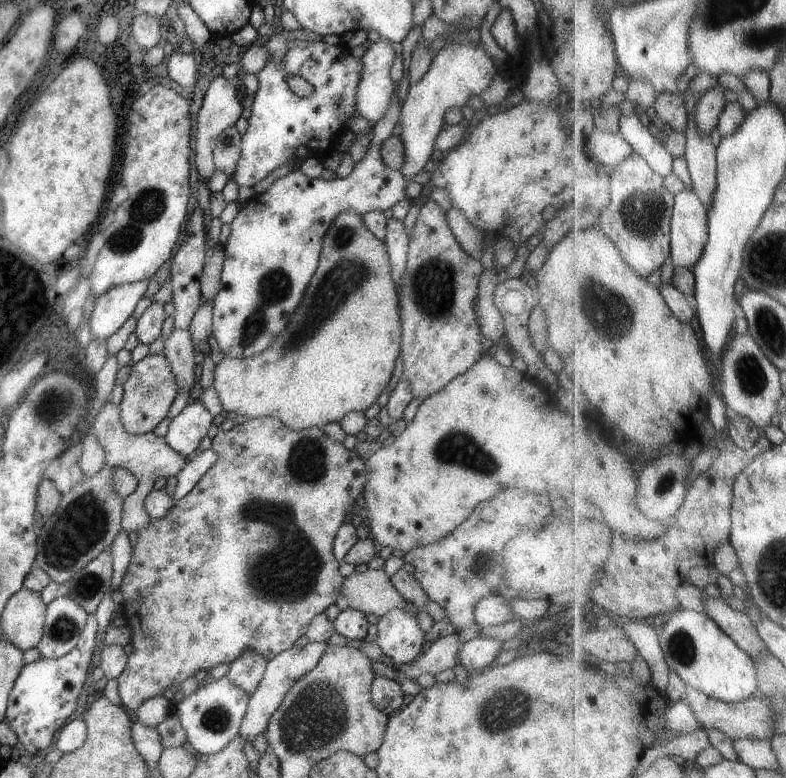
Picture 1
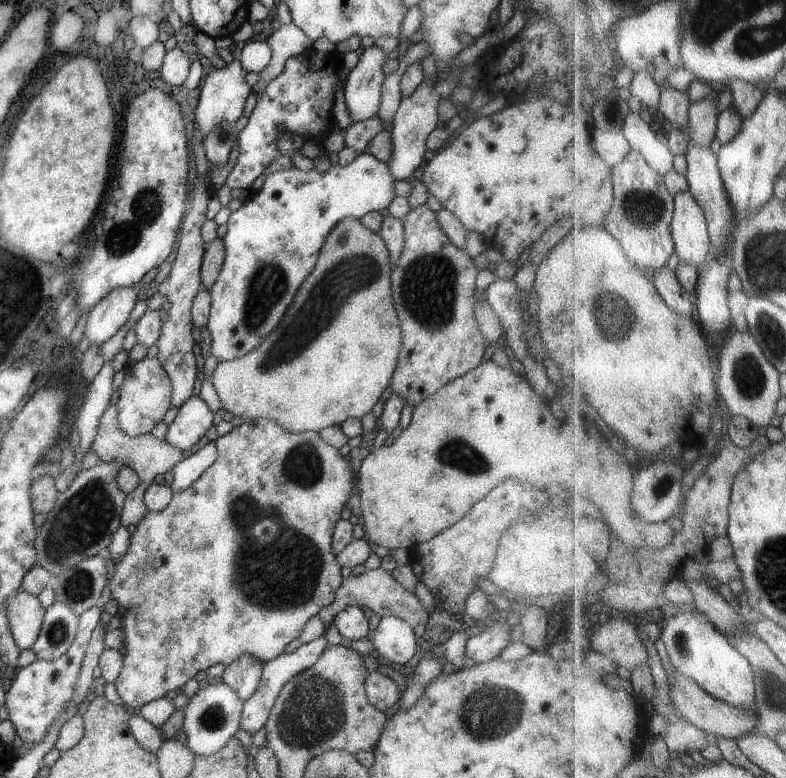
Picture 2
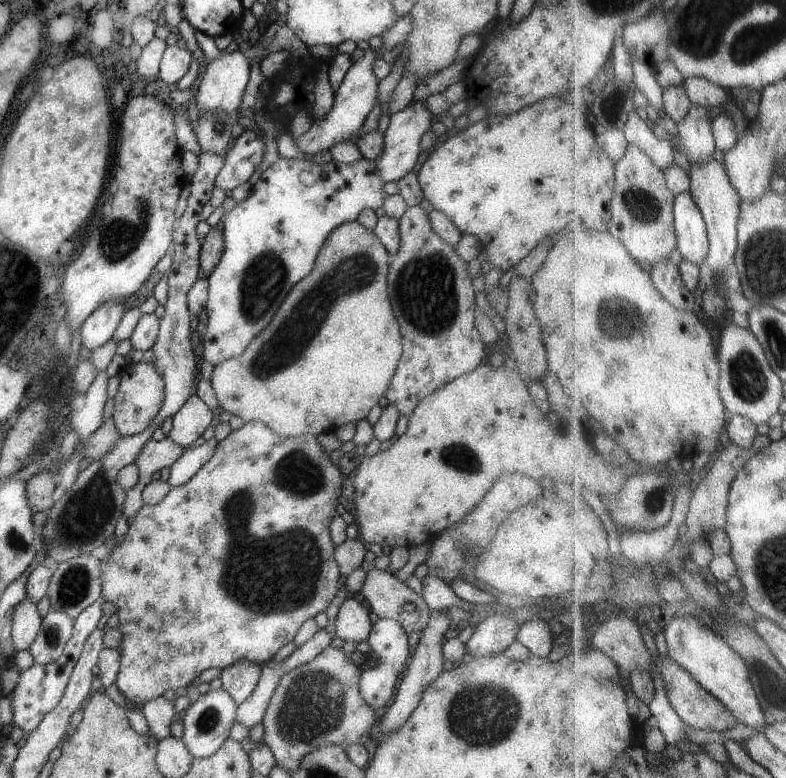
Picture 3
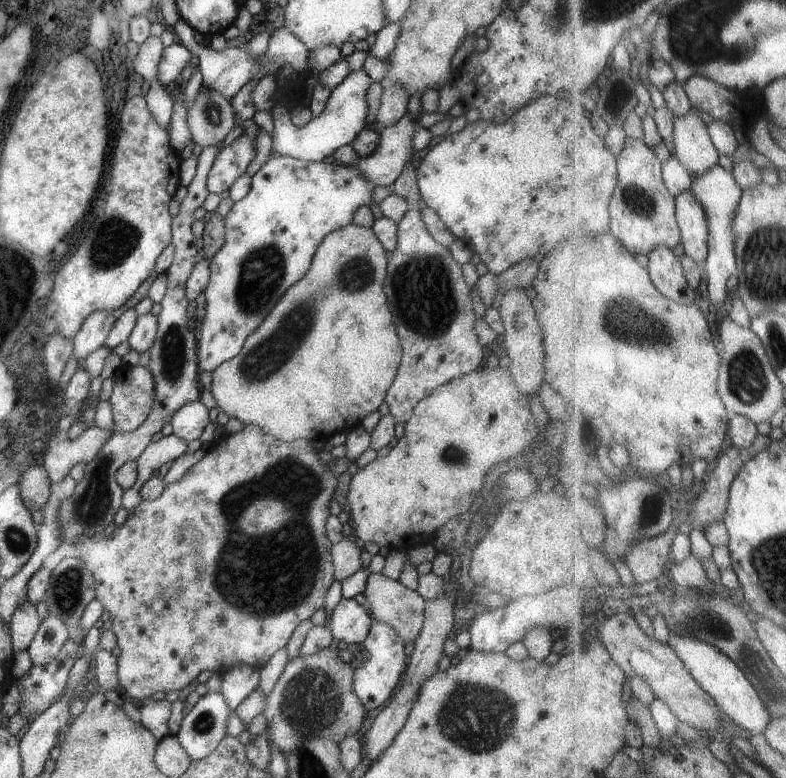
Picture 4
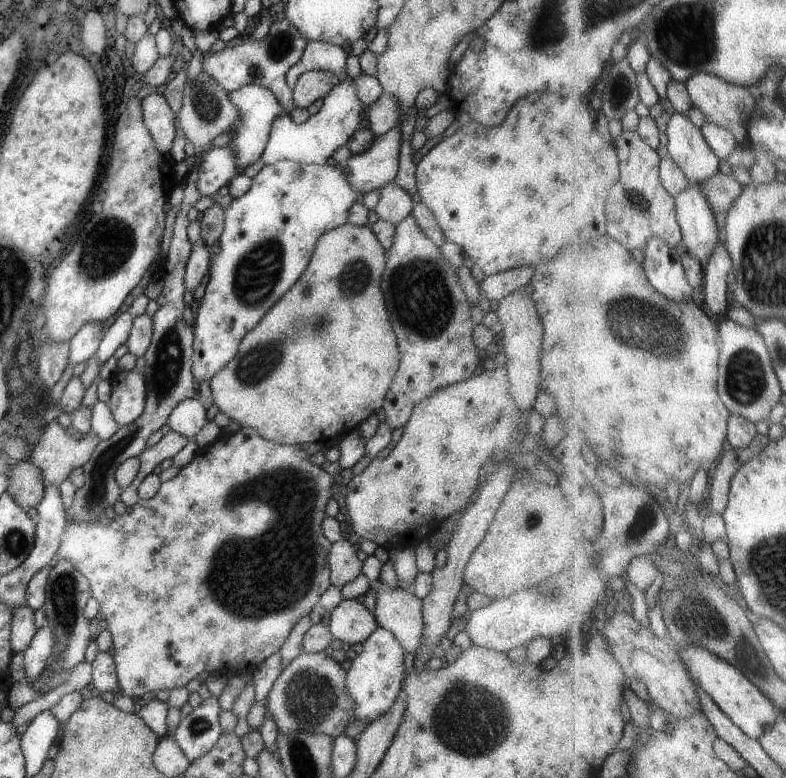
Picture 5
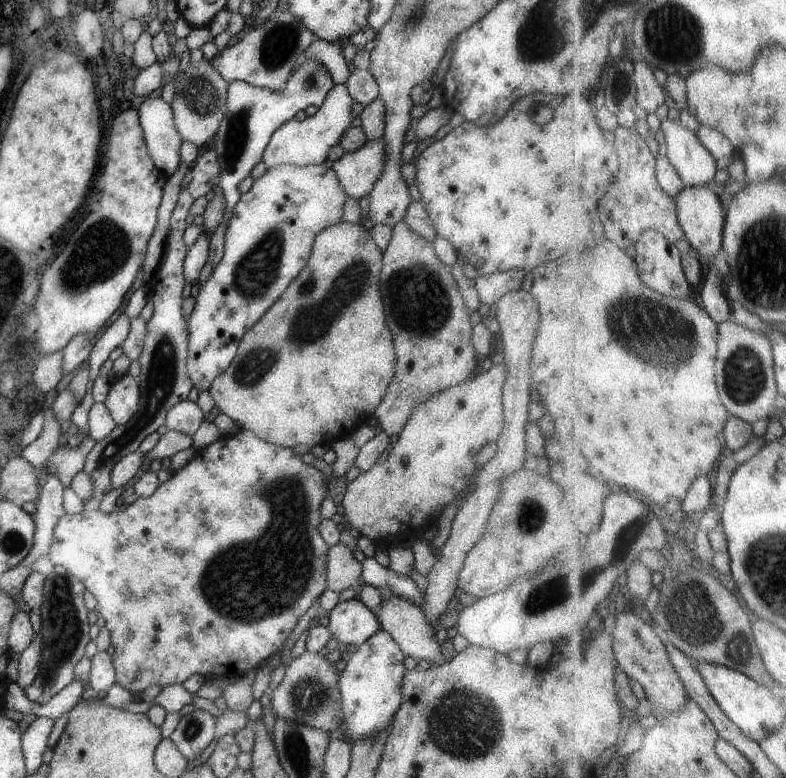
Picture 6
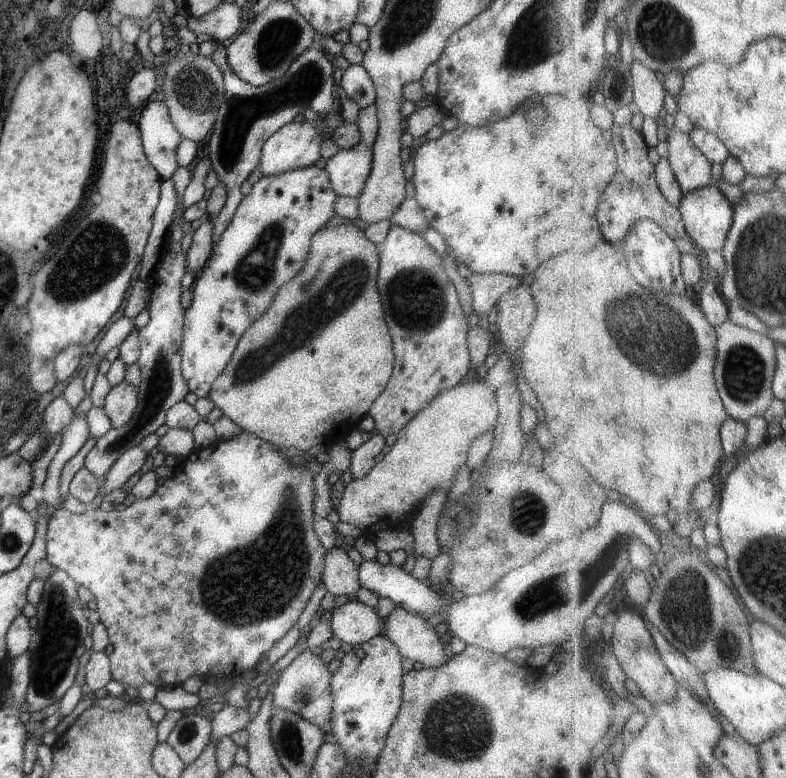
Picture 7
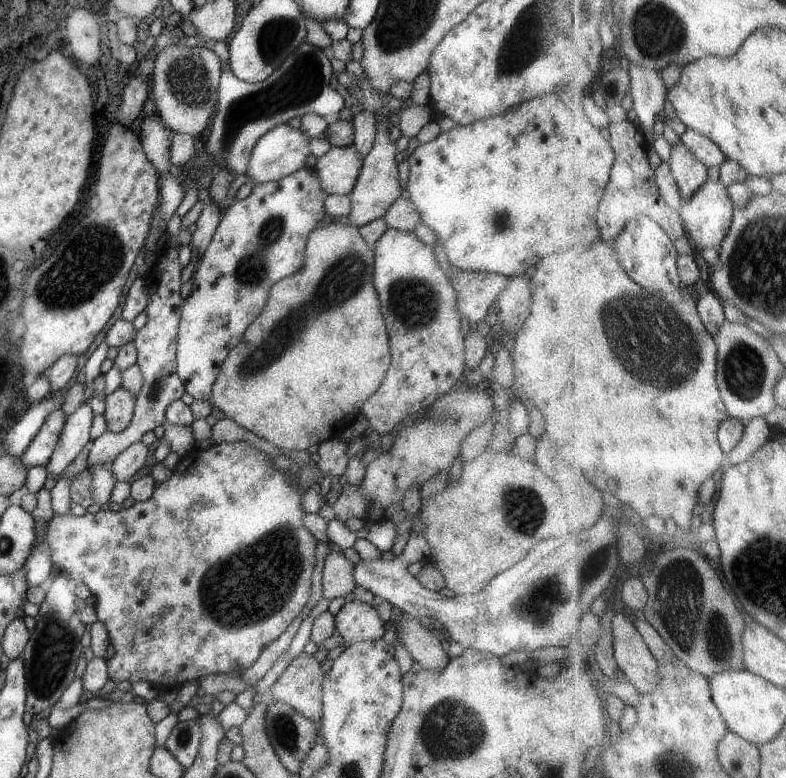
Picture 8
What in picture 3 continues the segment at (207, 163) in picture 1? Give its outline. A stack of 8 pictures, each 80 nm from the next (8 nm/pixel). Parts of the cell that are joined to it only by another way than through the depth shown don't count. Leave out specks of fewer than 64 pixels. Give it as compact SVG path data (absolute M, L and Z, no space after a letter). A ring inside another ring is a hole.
M221 50L215 60L205 61L207 66L194 95L198 114L219 109L236 122L240 115L235 111L249 76L248 60L241 52L225 54Z

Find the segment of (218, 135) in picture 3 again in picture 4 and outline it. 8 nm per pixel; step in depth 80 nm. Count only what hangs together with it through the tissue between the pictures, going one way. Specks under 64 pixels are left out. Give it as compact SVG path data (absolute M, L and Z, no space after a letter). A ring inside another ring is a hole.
M203 84L197 90L193 106L186 112L193 143L201 148L221 146L223 137L236 126L230 100Z

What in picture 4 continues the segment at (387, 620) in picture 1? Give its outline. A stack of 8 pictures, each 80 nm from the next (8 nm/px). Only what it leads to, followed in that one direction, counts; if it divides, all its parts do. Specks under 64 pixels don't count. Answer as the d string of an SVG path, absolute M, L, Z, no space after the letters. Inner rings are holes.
M373 621L371 624L365 640L361 642L362 648L369 653L369 658L359 666L354 666L352 676L354 693L365 710L373 710L382 705L393 694L395 686L402 679L407 661L403 651L404 643L398 632L389 624L381 621Z

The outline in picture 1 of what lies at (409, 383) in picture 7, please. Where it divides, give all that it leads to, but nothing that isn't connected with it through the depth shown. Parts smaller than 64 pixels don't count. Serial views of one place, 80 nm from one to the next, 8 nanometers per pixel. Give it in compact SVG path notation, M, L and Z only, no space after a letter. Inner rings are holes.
M432 200L421 205L408 242L405 270L400 282L395 285L401 287L398 313L403 364L400 379L410 384L412 398L421 397L423 400L437 392L452 378L463 374L480 357L482 334L475 319L473 302L482 275L484 271L479 261L467 256L453 236L446 221L446 212Z

